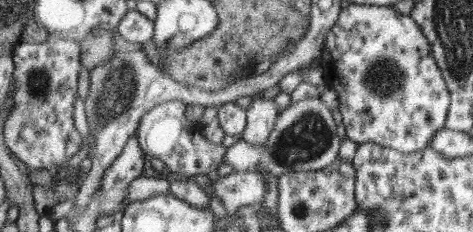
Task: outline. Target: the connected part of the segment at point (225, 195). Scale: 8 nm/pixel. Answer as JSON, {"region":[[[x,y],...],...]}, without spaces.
{"region":[[[255,170],[232,172],[226,176],[212,175],[214,197],[222,201],[231,216],[242,205],[259,203],[266,194],[266,179]]]}

